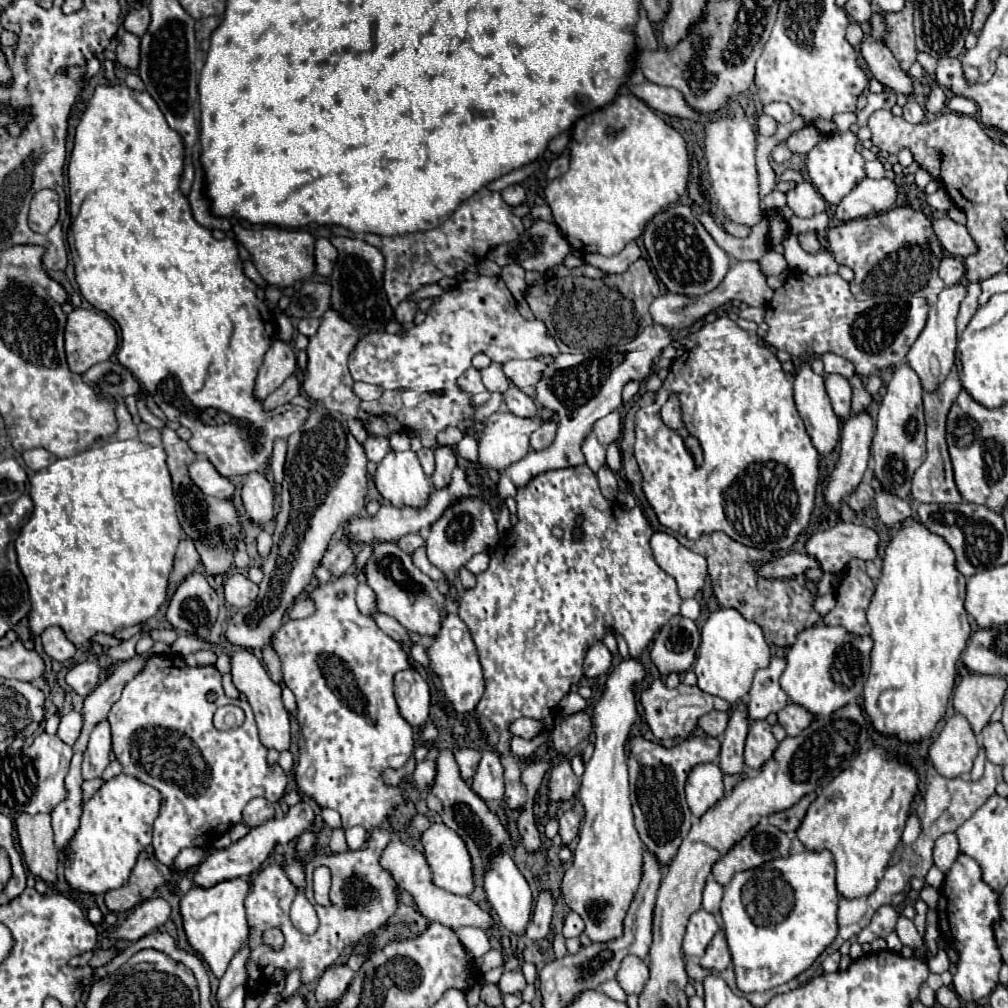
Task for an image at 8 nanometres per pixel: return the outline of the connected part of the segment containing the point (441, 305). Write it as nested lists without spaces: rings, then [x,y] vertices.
[[[480,276],[476,280],[464,280],[452,290],[444,292],[444,296],[434,302],[428,312],[426,320],[420,326],[414,326],[408,330],[406,336],[388,334],[388,332],[372,332],[366,334],[356,350],[350,356],[350,374],[358,382],[376,384],[384,390],[380,400],[364,402],[362,408],[366,412],[374,414],[370,418],[360,418],[364,428],[370,434],[390,436],[392,432],[398,432],[400,428],[406,432],[416,432],[422,438],[422,444],[426,448],[436,446],[436,432],[444,430],[446,426],[456,426],[460,430],[470,428],[474,406],[470,404],[470,396],[462,394],[456,386],[456,380],[460,374],[464,374],[472,364],[472,358],[480,352],[486,352],[486,346],[516,346],[516,358],[538,358],[538,356],[554,356],[560,350],[556,348],[556,342],[546,336],[546,326],[540,320],[526,320],[520,316],[516,308],[516,300],[512,298],[508,286],[504,286],[504,280],[494,276]]]

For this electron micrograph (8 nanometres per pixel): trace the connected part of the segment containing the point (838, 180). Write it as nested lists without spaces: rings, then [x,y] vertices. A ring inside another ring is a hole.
[[[853,131],[839,132],[838,136],[826,138],[822,144],[814,146],[808,152],[806,166],[808,166],[810,180],[814,182],[816,190],[824,196],[828,204],[838,204],[854,186],[858,186],[866,178],[864,158],[856,152],[856,143],[858,143],[858,137]]]

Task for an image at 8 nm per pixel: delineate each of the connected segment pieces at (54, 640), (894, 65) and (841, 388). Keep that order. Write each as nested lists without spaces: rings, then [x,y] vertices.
[[[58,626],[44,630],[42,646],[44,646],[44,652],[56,662],[64,662],[64,660],[72,658],[74,652],[76,652],[74,644],[64,636],[64,632]]]
[[[862,42],[860,52],[878,82],[882,82],[896,94],[914,96],[914,80],[908,76],[908,72],[900,70],[900,64],[896,62],[894,54],[884,44]]]
[[[828,374],[826,380],[824,380],[824,384],[826,384],[826,392],[828,392],[830,400],[832,400],[834,414],[838,418],[842,418],[842,420],[848,418],[852,414],[852,410],[850,410],[852,388],[850,388],[848,380],[842,378],[842,376],[838,376],[838,374]]]

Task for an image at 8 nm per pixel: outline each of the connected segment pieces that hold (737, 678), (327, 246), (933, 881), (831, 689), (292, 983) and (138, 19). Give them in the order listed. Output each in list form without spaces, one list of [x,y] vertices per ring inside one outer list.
[[[734,608],[716,610],[710,614],[702,628],[702,644],[694,664],[698,676],[698,688],[706,694],[724,698],[726,702],[738,702],[748,696],[756,670],[768,666],[770,648],[758,624],[744,620]]]
[[[318,238],[316,240],[316,274],[318,276],[330,276],[332,274],[332,266],[336,262],[336,248],[330,244],[328,238]]]
[[[932,866],[932,868],[930,868],[930,872],[926,874],[926,882],[928,882],[932,888],[940,890],[940,888],[942,888],[942,884],[944,884],[944,872],[940,872],[936,866]]]
[[[826,624],[804,628],[788,650],[788,666],[780,678],[780,686],[794,704],[804,706],[808,712],[816,716],[832,714],[862,696],[864,682],[870,674],[870,652],[870,636],[856,636],[842,626]]]
[[[292,970],[288,974],[288,978],[286,978],[286,988],[284,988],[282,996],[288,996],[290,992],[298,992],[300,986],[302,986],[302,982],[300,982],[300,970]]]
[[[138,8],[132,10],[126,20],[124,20],[124,28],[136,36],[144,36],[144,32],[148,30],[148,22],[150,22],[150,12],[148,8]]]

